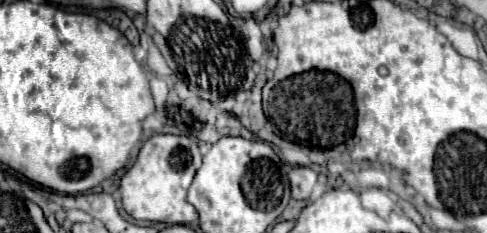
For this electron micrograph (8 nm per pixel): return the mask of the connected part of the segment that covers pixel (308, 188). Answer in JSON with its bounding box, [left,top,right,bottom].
[288,167,318,199]

